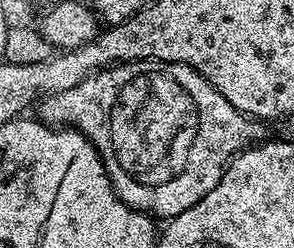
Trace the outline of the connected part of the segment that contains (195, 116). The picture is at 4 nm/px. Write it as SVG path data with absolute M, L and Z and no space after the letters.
M132 60L128 64L102 68L96 75L78 82L78 86L70 86L70 90L49 92L39 101L39 108L39 119L45 124L74 128L95 146L112 189L123 204L156 218L177 216L182 210L190 210L194 202L202 202L202 198L218 186L232 157L266 136L263 123L230 106L202 74L185 64L161 60Z

